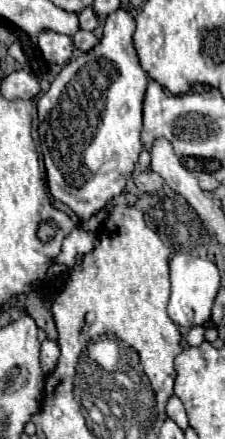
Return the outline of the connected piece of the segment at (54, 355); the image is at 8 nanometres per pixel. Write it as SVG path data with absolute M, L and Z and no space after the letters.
M44 340L44 342L40 344L40 366L42 366L42 370L44 370L46 374L54 372L56 364L58 364L58 356L60 356L60 348L58 348L56 342Z

